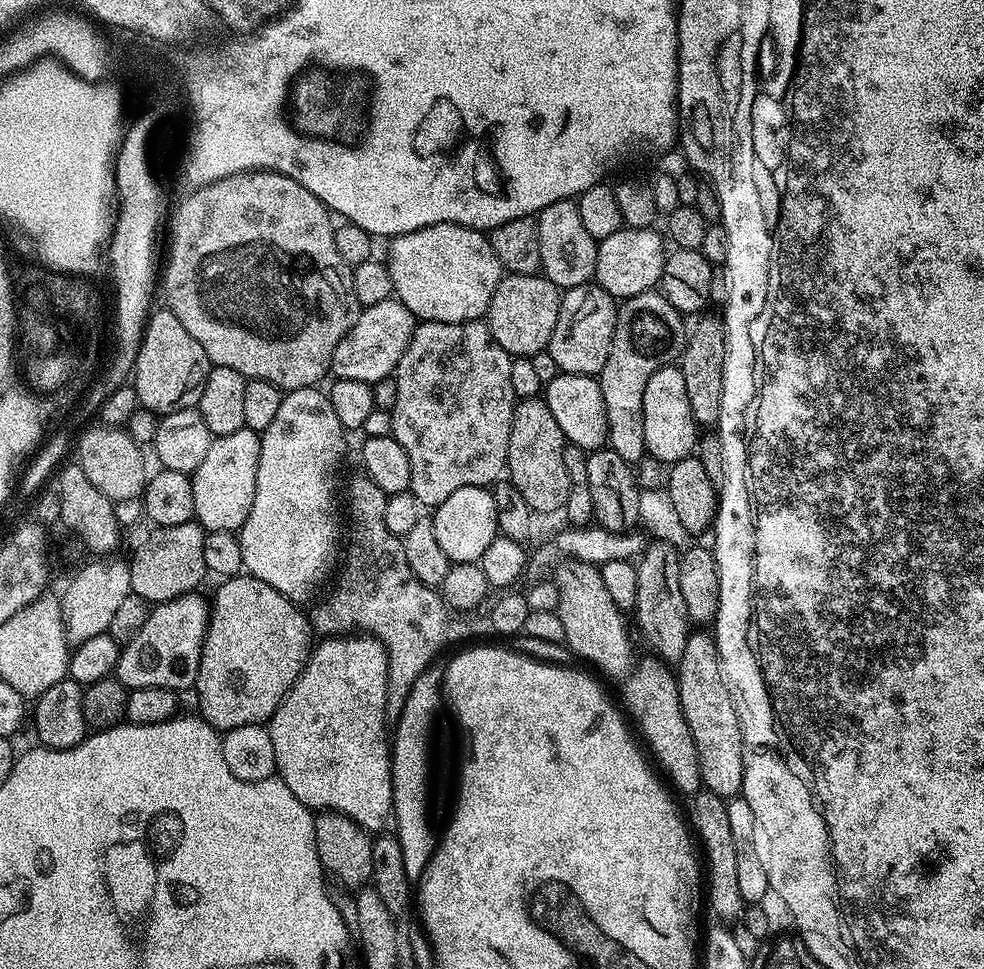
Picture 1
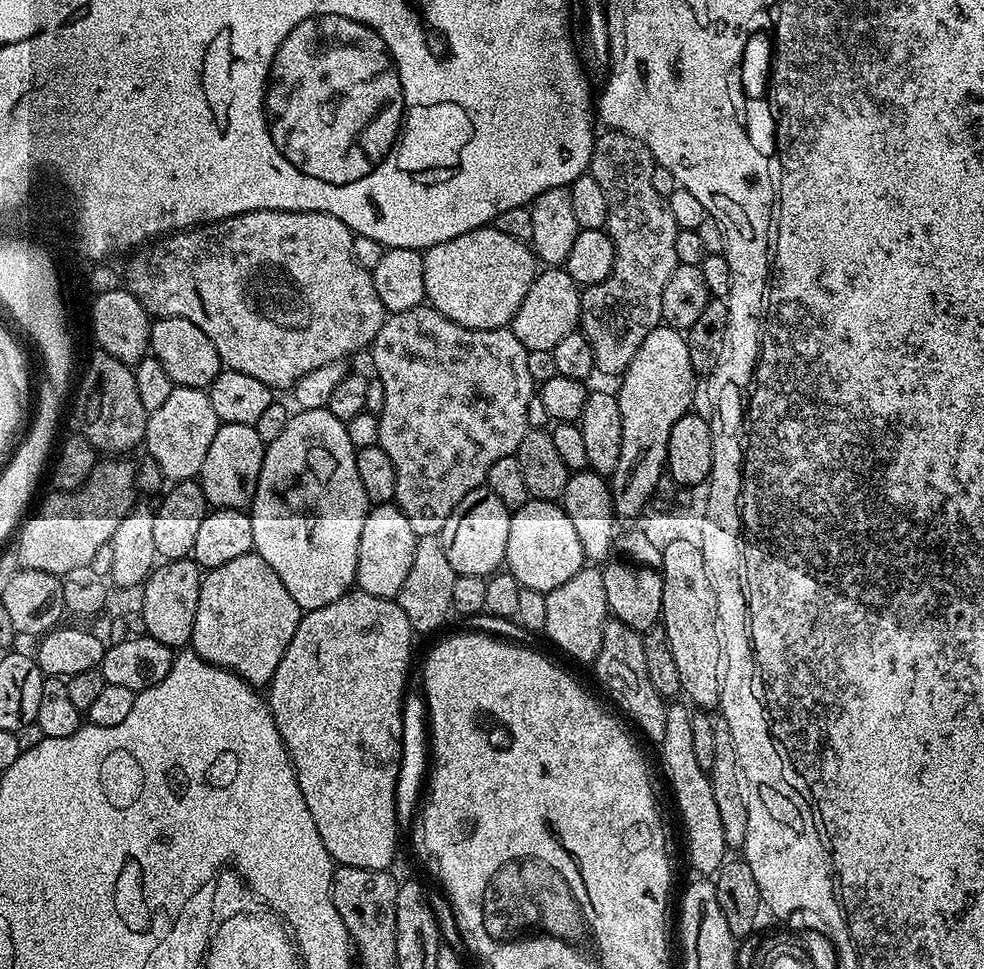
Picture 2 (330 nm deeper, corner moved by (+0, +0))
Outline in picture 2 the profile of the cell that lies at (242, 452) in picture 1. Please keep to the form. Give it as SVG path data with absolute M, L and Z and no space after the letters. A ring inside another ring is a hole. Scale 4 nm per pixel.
M221 424L214 434L214 442L210 442L210 450L206 450L206 462L202 462L202 470L198 477L198 483L213 509L244 510L251 505L258 490L258 478L262 474L265 447L253 425Z

